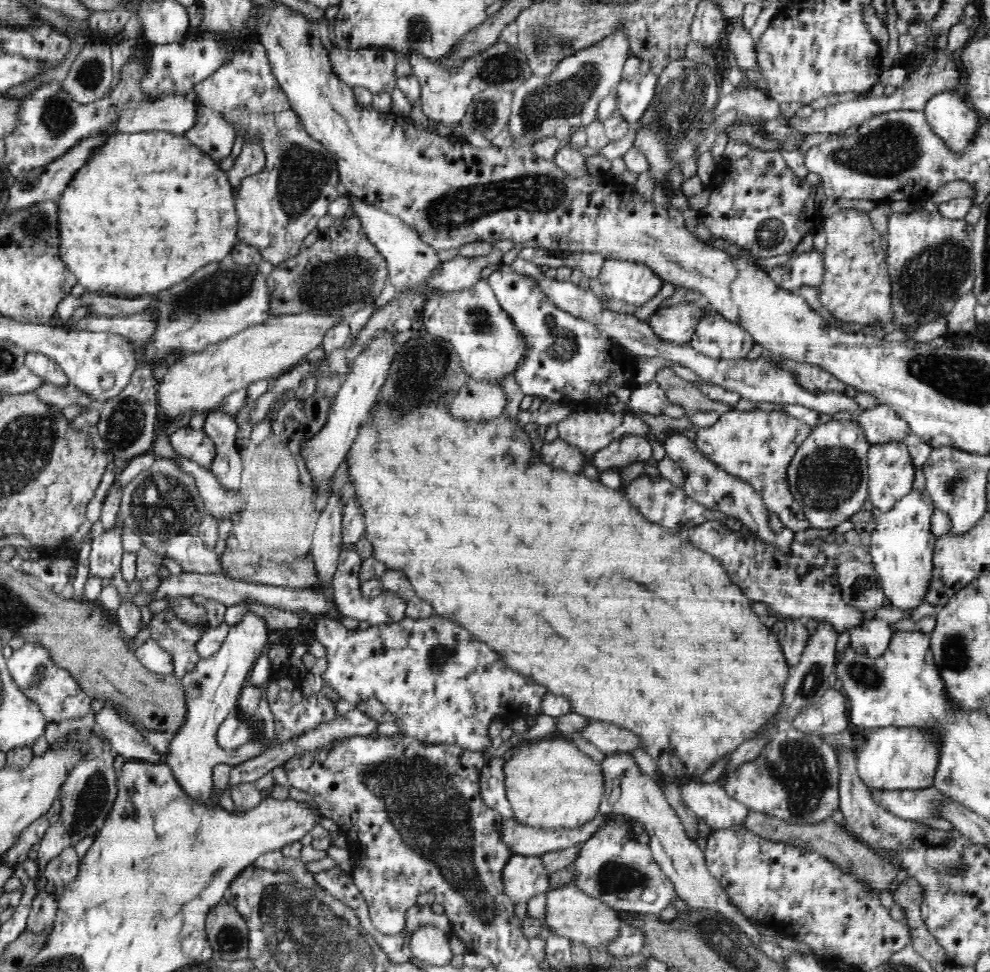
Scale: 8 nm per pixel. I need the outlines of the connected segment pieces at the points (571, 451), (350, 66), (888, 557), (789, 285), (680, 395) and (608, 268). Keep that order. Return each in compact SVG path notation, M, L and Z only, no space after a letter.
M559 438L549 443L544 442L542 448L536 453L542 464L576 473L582 473L583 462L586 458L576 447L566 444Z
M330 44L326 47L331 71L347 85L362 86L372 94L392 94L396 76L394 52L388 47L368 45L361 49L345 49Z
M911 488L889 511L882 511L871 533L872 563L885 597L905 612L915 611L924 602L923 594L931 577L936 536L932 532L932 514L936 505L928 489Z
M810 250L790 257L788 262L768 272L771 280L783 290L799 292L802 286L814 288L825 282L824 251Z
M664 367L657 370L654 380L661 384L670 402L676 406L702 412L714 411L718 414L733 408L721 401L710 399L698 390L694 383L678 377L671 368Z
M606 258L598 274L607 298L624 300L630 306L644 306L654 300L665 281L644 263Z

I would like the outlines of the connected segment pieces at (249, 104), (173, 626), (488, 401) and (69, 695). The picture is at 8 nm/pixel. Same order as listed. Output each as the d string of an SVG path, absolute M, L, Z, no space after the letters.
M261 42L254 44L254 48L250 48L246 56L238 56L238 60L230 64L230 68L220 68L208 80L196 84L194 90L199 102L222 113L224 119L234 127L237 137L244 138L244 143L252 136L263 136L266 155L264 169L258 174L242 178L235 188L237 235L241 242L253 246L264 262L270 262L274 267L279 266L282 261L298 254L304 246L304 238L317 229L316 224L322 216L326 216L330 203L341 196L340 178L334 159L321 143L306 133L287 94L272 72L266 47Z
M168 606L150 617L151 639L153 639L162 649L166 650L168 654L170 654L170 657L172 657L172 661L175 665L174 676L178 680L192 667L198 664L200 656L198 656L196 644L202 640L202 636L204 636L204 633L208 628L208 619L206 624L203 624L203 622L191 624L191 622L187 622L185 618L181 618L172 607Z
M469 378L448 405L448 414L460 422L490 422L505 412L507 394L503 386Z
M27 642L18 650L14 650L7 660L7 666L19 690L38 705L47 723L80 720L97 704L97 700L86 694L78 685L73 674L53 660L47 646L39 642Z

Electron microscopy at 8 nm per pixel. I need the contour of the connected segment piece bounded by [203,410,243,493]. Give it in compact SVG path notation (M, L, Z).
M210 410L203 430L215 444L215 457L211 462L211 471L222 485L239 493L243 466L241 455L234 448L236 421L220 411Z

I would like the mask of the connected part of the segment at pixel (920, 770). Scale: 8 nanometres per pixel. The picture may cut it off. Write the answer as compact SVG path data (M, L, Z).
M886 727L869 730L864 747L859 751L858 774L871 790L882 791L919 791L933 786L934 773L938 767L938 743L931 734L917 728Z

